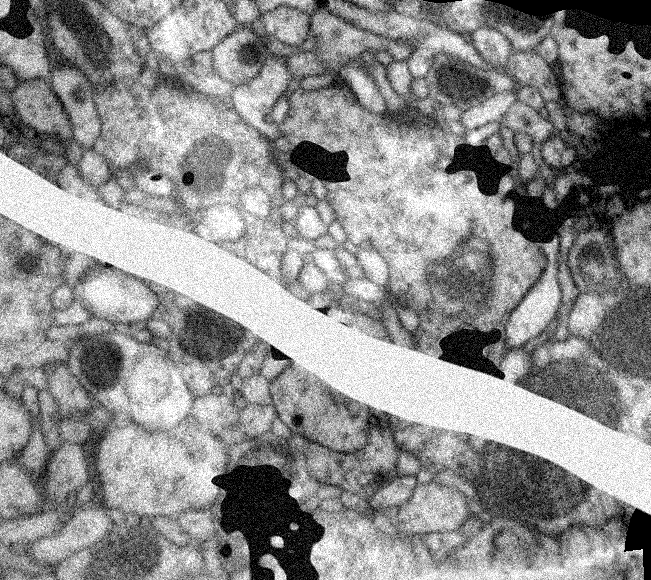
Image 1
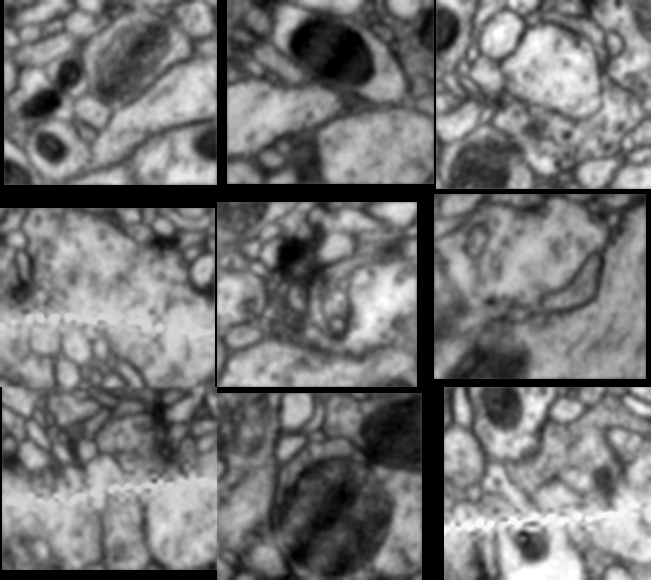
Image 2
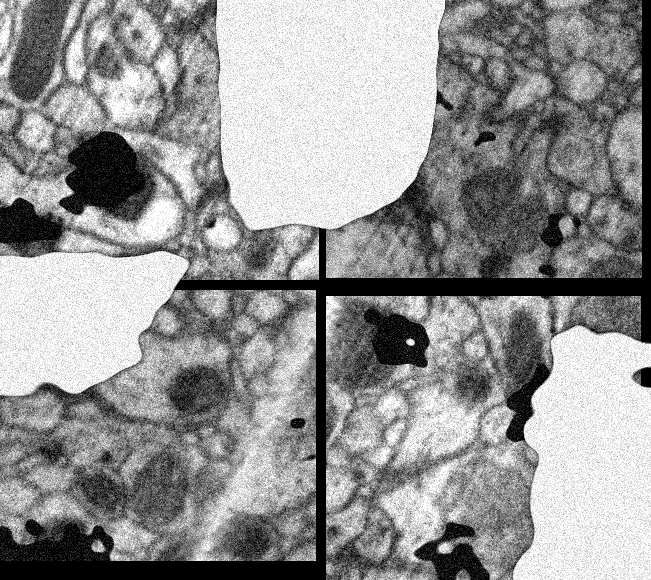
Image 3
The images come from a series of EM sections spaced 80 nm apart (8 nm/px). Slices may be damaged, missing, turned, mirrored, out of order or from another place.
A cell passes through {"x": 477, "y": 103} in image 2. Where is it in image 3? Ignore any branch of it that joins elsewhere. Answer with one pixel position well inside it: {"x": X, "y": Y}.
{"x": 256, "y": 355}

